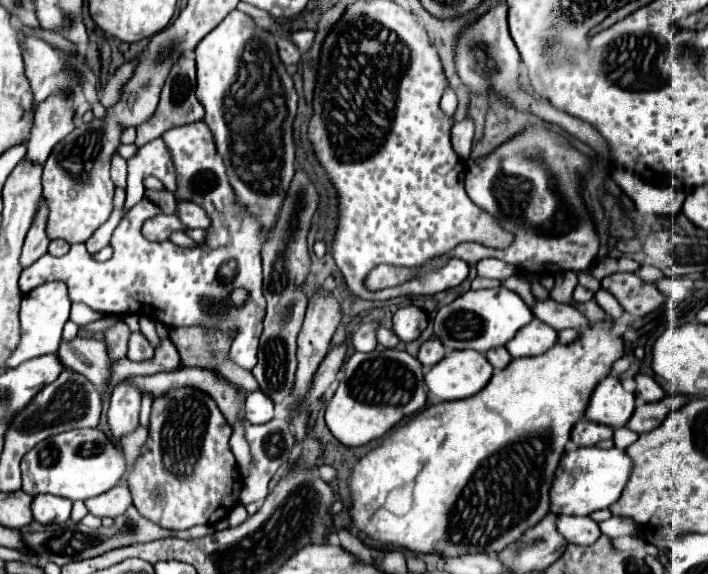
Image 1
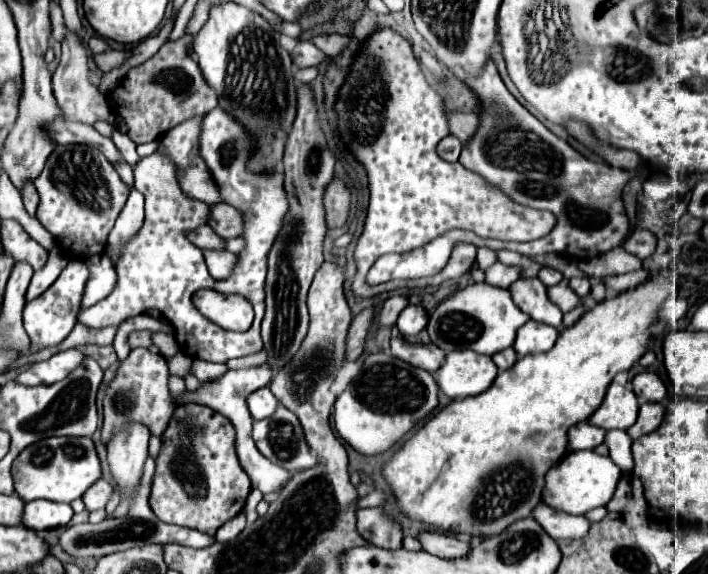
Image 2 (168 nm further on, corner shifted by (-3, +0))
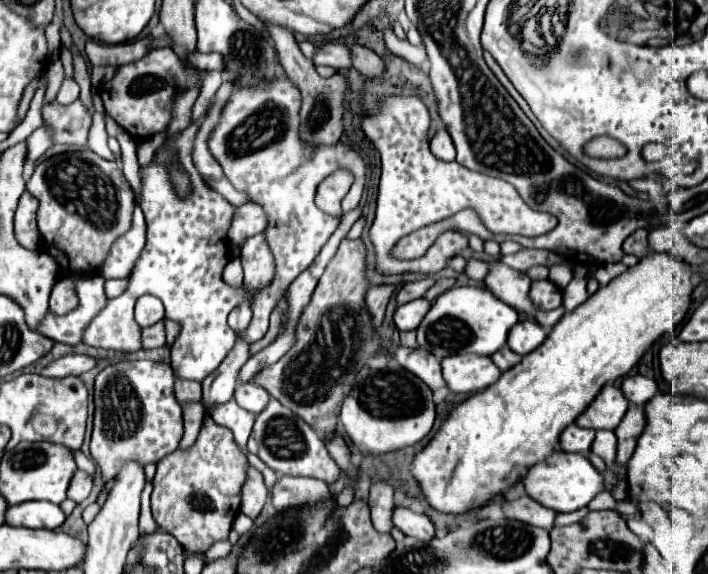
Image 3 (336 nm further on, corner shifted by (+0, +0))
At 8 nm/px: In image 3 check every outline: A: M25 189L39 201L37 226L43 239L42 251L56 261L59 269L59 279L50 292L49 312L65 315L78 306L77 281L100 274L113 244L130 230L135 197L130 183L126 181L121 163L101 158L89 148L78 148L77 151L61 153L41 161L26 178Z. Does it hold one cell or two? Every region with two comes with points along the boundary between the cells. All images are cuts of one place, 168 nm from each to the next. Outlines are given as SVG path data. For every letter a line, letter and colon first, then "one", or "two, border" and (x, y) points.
A: one

